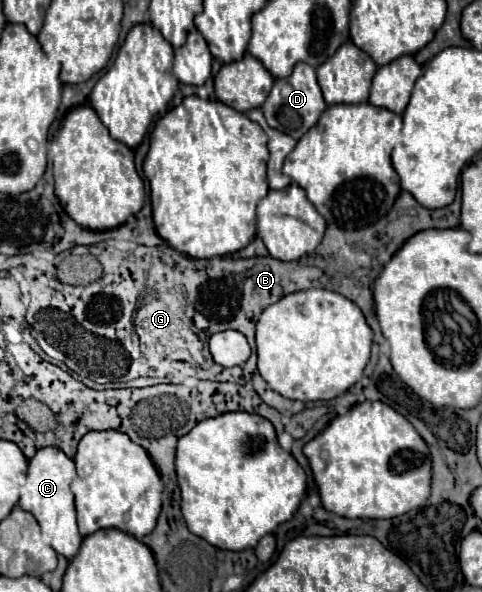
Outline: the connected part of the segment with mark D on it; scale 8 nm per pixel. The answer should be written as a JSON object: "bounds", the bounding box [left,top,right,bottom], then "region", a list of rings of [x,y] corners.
{"bounds":[262,64,326,140],"region":[[[296,64],[294,72],[290,76],[286,76],[286,80],[276,80],[270,90],[270,96],[262,104],[262,112],[264,112],[270,128],[280,130],[296,140],[302,138],[308,132],[308,128],[312,126],[310,118],[318,118],[324,108],[326,108],[326,102],[322,98],[322,92],[320,92],[320,86],[316,80],[316,70],[308,64]]]}

